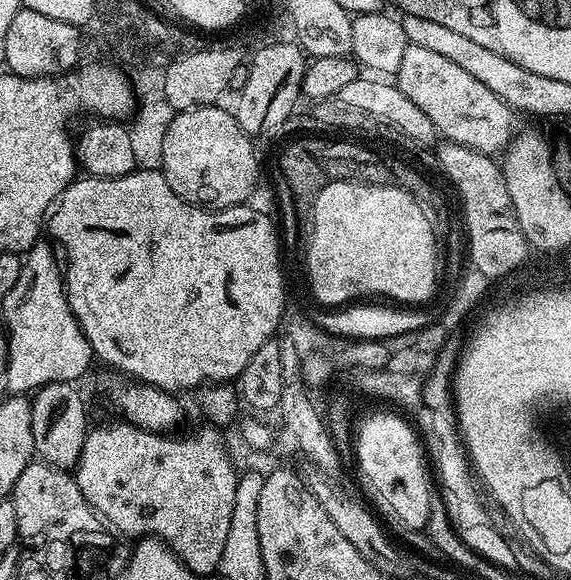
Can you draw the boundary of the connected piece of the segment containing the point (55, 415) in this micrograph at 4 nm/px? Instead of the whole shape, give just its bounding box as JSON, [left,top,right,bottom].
[30,383,90,468]

